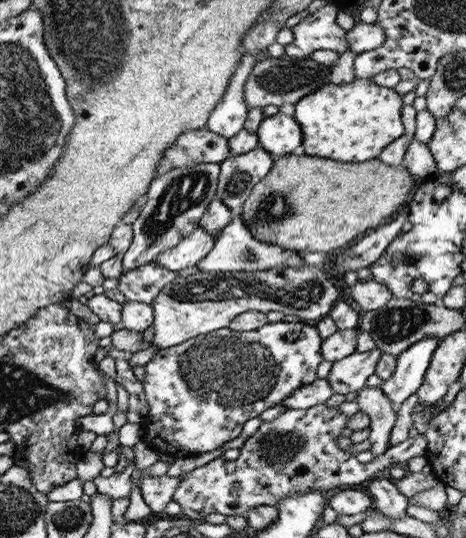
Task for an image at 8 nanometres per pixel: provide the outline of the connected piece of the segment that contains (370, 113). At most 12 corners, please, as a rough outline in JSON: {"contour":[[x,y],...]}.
{"contour":[[355,77],[302,97],[304,154],[378,158],[402,96]]}

